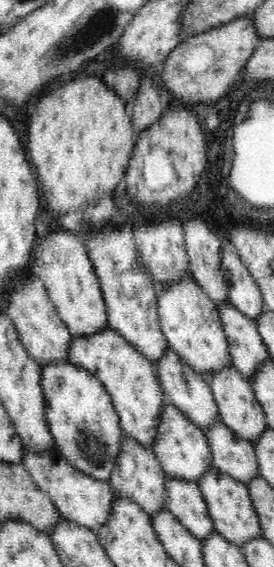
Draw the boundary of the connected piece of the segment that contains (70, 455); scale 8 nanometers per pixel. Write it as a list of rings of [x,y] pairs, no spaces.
[[[69,359],[42,365],[40,385],[46,399],[46,421],[62,456],[74,468],[96,480],[109,481],[124,437],[110,393],[95,374],[72,364]]]

